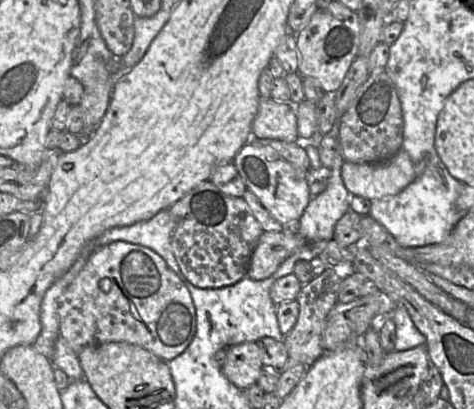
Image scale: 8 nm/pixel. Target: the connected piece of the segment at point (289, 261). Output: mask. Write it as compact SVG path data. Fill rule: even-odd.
M341 117L336 119L336 122L329 133L331 137L335 139L335 157L332 166L330 167L331 175L327 182L326 189L316 196L312 196L310 202L305 208L301 218L299 219L300 228L299 234L305 238L307 244L304 249L301 249L299 252L294 253L288 257L275 271L272 275L273 279L277 278L280 275L286 274L289 275L293 273L294 266L297 261L305 260L310 262L313 258L319 256L321 252L325 249L328 241L333 239L334 229L337 221L343 217L343 215L350 210L350 199L351 195L346 189L342 176L341 168L344 163L344 157L342 153L342 148L339 142L339 126L340 126Z

